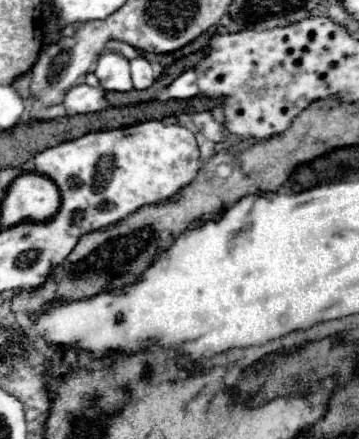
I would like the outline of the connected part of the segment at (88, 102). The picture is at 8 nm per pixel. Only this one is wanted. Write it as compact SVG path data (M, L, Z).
M77 85L63 97L63 105L67 109L67 115L79 115L79 113L91 113L101 111L107 107L105 103L105 91L101 87L89 87L89 85Z

